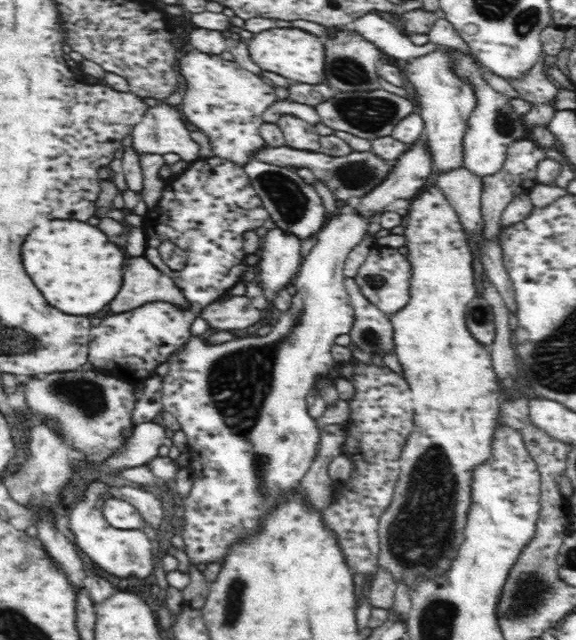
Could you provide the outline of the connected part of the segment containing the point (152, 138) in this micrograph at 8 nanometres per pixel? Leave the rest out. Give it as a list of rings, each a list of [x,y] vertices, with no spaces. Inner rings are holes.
[[[165,103],[151,107],[142,118],[132,138],[133,151],[140,157],[144,154],[179,154],[186,161],[198,159],[198,142],[190,137],[177,107]]]

